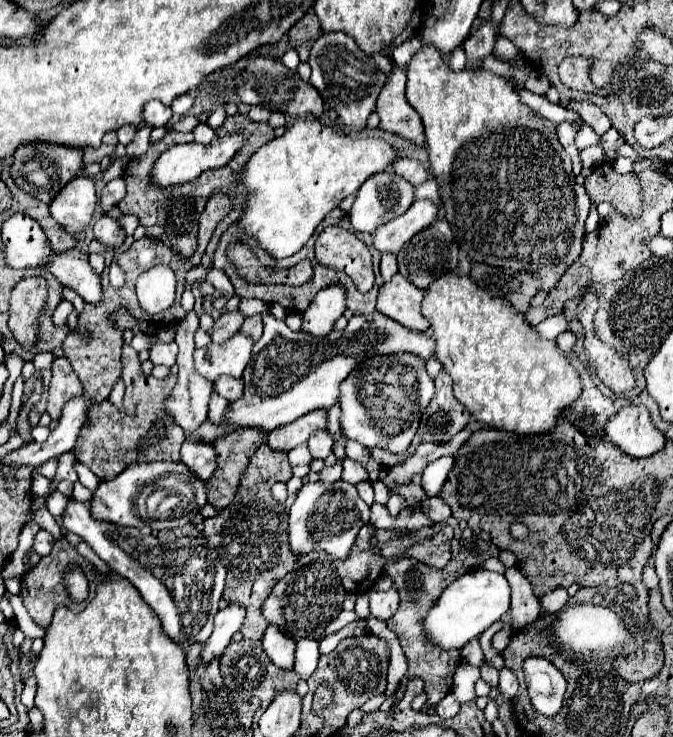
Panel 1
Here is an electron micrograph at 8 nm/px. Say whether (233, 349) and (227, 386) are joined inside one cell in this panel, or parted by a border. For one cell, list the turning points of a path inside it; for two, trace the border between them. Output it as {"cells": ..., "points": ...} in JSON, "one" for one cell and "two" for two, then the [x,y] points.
{"cells":"two","points":[[213,383],[216,382],[218,378],[221,378],[225,375],[233,376],[234,378],[242,377]]}

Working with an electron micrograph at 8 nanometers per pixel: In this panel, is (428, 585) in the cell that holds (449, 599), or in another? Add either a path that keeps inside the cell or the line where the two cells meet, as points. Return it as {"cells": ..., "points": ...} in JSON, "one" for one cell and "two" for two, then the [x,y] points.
{"cells":"two","points":[[460,651],[445,651],[427,643],[423,631],[423,621],[428,610],[431,608],[431,603],[434,603],[438,596],[456,578],[476,568]]}

